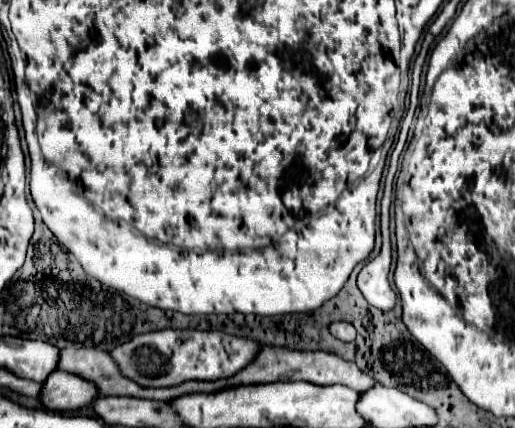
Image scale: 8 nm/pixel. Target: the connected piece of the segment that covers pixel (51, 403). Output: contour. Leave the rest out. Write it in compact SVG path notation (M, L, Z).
M52 371L44 381L44 391L40 391L40 401L46 409L52 411L72 411L78 407L90 405L90 401L98 395L92 383L86 383L78 375L70 375L66 371Z

